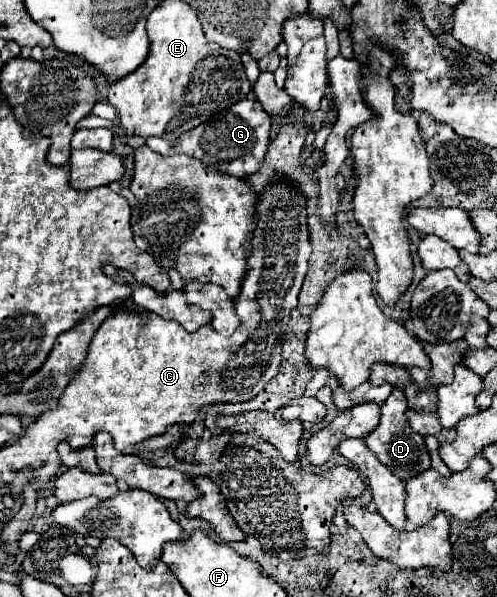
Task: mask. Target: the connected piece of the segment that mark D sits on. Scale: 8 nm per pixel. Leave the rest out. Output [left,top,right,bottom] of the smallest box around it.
[365,388,431,482]

